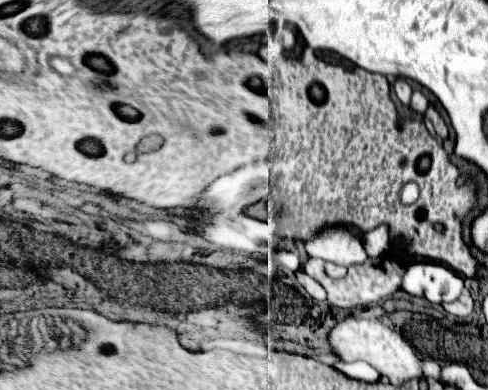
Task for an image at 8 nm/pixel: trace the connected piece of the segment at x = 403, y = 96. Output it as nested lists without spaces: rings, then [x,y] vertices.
[[[398,78],[398,80],[394,82],[394,92],[396,92],[396,96],[398,96],[398,100],[400,100],[402,104],[410,104],[412,88],[410,88],[410,84],[408,84],[404,78]]]

